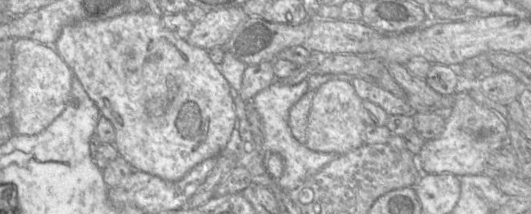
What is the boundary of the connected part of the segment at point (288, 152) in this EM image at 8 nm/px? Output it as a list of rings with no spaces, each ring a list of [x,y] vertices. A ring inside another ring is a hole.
[[[275,80],[252,99],[253,107],[259,113],[262,120],[266,152],[268,154],[279,154],[283,158],[284,170],[277,183],[284,191],[295,189],[339,156],[337,153],[310,150],[306,145],[298,142],[291,133],[288,124],[290,109],[308,90],[307,80],[303,80],[296,85],[284,85],[279,80]]]

